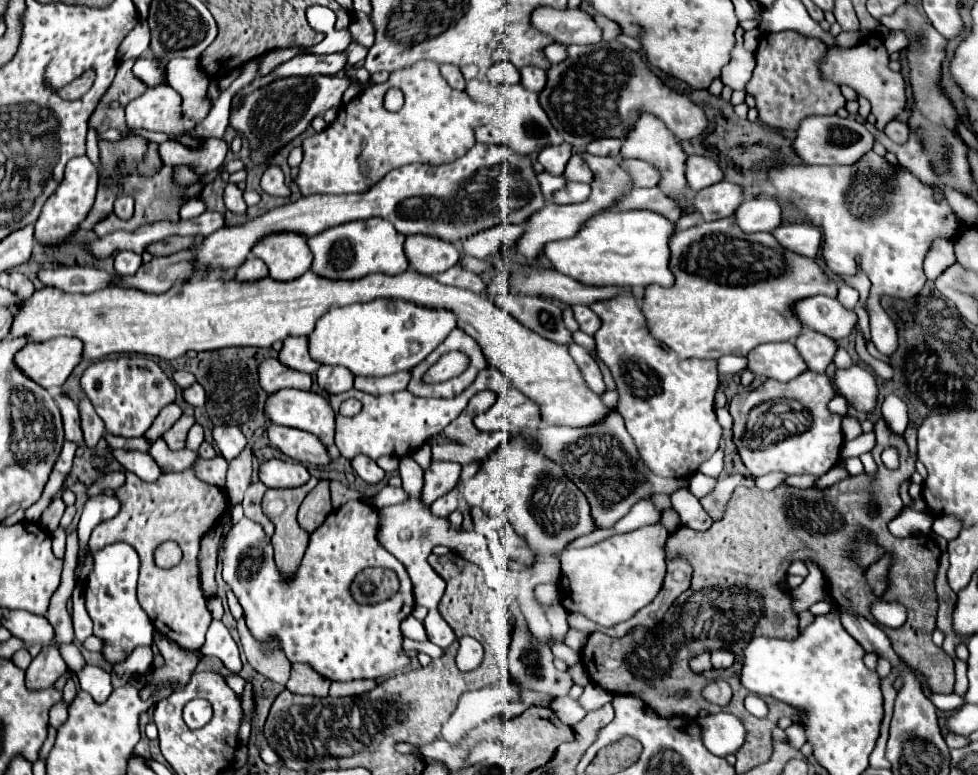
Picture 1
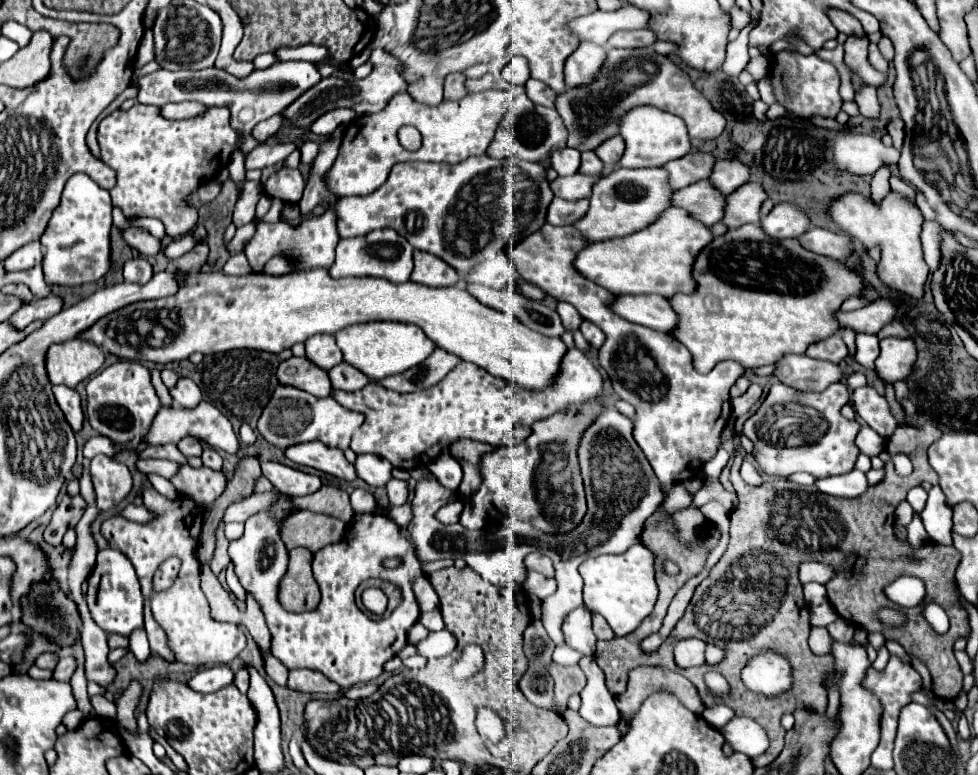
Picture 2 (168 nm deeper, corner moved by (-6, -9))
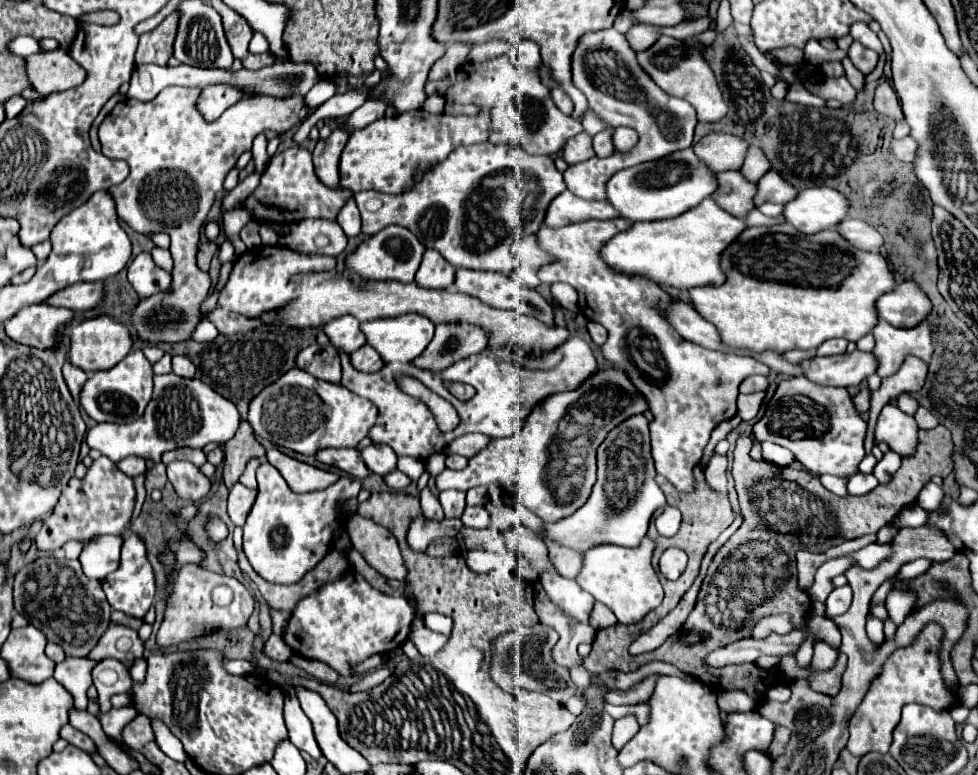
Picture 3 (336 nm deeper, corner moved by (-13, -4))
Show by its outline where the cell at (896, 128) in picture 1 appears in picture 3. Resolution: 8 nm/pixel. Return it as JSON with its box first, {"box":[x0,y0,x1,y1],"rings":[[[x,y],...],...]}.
{"box":[875,83,903,121],"rings":[[[879,83],[877,85],[877,89],[875,89],[875,109],[879,113],[883,113],[883,115],[893,117],[895,121],[903,119],[897,93],[895,93],[895,89],[889,83]]]}

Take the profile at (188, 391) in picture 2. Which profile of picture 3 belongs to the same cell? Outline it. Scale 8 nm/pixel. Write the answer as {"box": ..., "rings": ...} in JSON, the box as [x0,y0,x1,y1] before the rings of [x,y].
{"box":[171,355,195,377],"rings":[[[173,355],[171,363],[173,363],[173,373],[181,377],[195,377],[195,365],[185,355]]]}

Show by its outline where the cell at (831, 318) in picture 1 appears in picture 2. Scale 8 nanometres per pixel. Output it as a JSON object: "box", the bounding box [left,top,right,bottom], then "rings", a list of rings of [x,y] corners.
{"box":[834,298,896,334],"rings":[[[878,298],[860,310],[852,310],[852,312],[838,310],[834,312],[834,316],[842,330],[850,328],[856,334],[862,334],[862,332],[876,334],[884,324],[892,322],[894,312],[896,312],[896,304],[892,300]]]}

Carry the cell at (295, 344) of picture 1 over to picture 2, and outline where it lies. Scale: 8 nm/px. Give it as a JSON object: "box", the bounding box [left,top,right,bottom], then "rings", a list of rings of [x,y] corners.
{"box":[306,334,342,368],"rings":[[[316,334],[306,340],[306,356],[316,364],[318,368],[334,368],[336,364],[342,362],[342,352],[338,350],[334,336],[328,334]]]}

